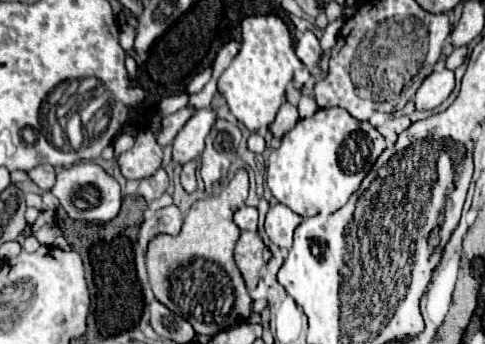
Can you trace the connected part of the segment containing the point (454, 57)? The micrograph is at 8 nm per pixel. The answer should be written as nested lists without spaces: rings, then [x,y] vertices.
[[[459,46],[453,50],[453,54],[447,58],[447,68],[449,70],[455,70],[457,66],[461,66],[465,62],[465,56],[467,56],[467,46]]]

